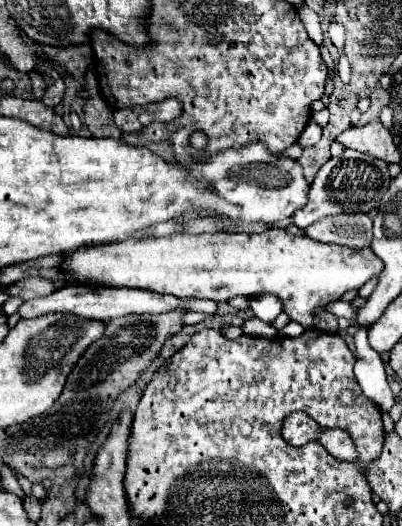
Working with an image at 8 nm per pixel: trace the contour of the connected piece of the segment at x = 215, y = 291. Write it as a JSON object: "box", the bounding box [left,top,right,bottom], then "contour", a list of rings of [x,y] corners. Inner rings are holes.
{"box":[60,228,382,330],"contour":[[[270,228],[262,234],[234,234],[234,232],[214,232],[214,234],[170,234],[164,238],[128,238],[122,242],[106,246],[90,246],[62,256],[60,272],[70,276],[74,284],[94,284],[102,288],[138,288],[156,294],[172,294],[178,298],[208,298],[216,302],[228,302],[236,296],[258,298],[272,294],[282,302],[284,312],[306,330],[314,328],[316,310],[336,302],[344,292],[362,288],[372,276],[382,272],[382,260],[366,250],[350,250],[346,246],[316,242],[306,236],[286,234],[282,228]]]}

